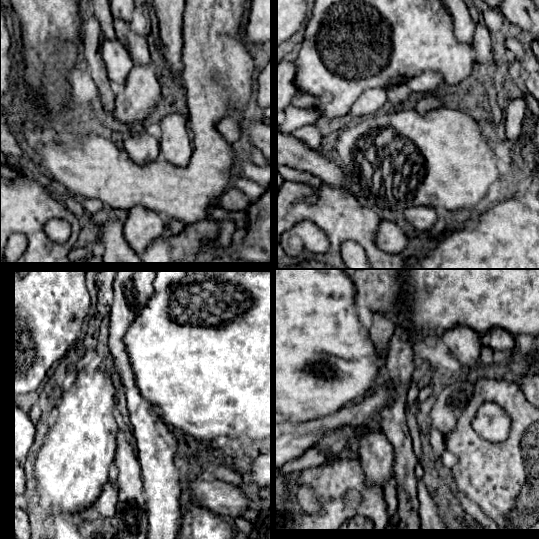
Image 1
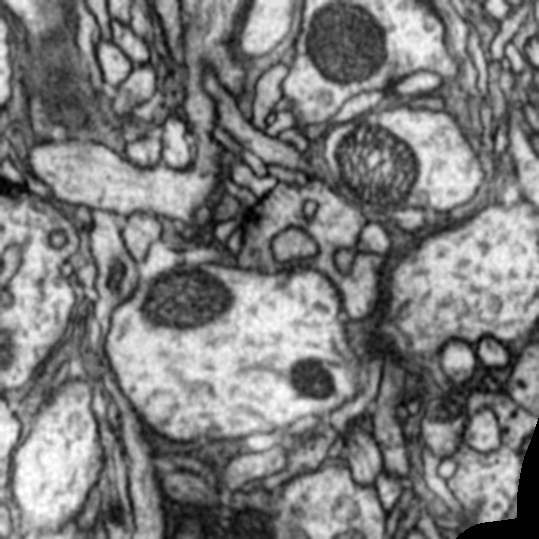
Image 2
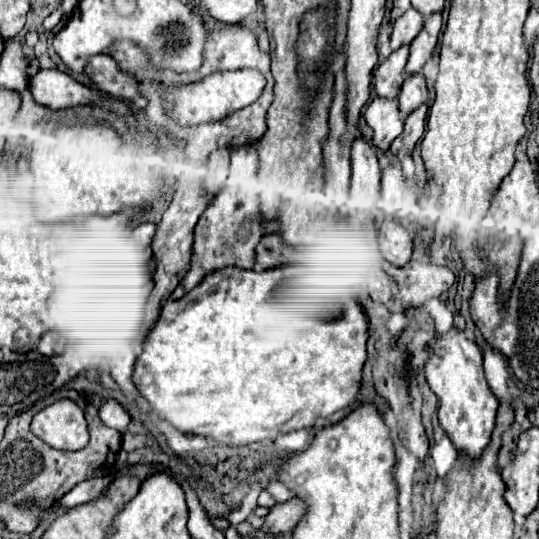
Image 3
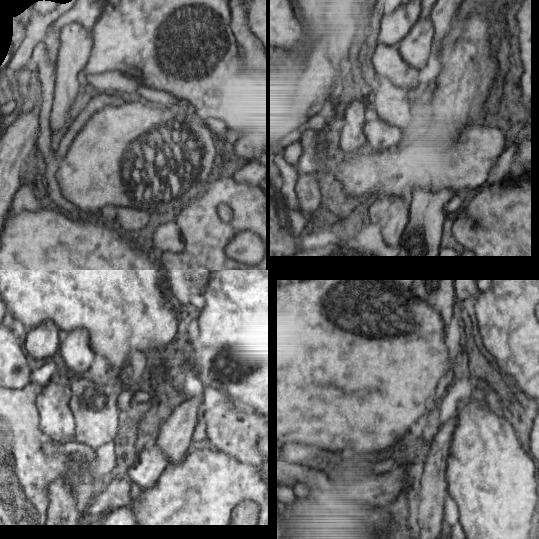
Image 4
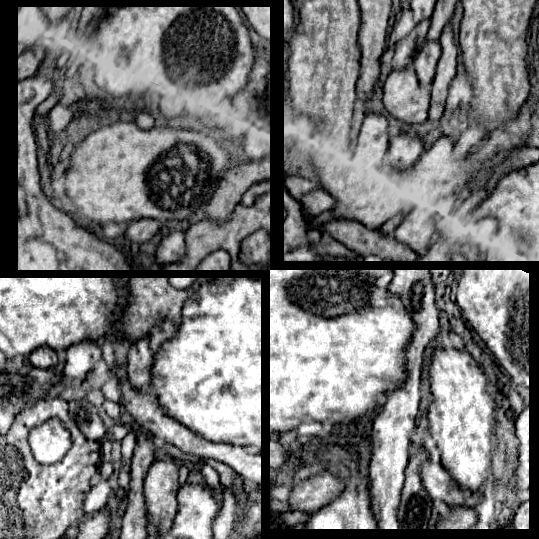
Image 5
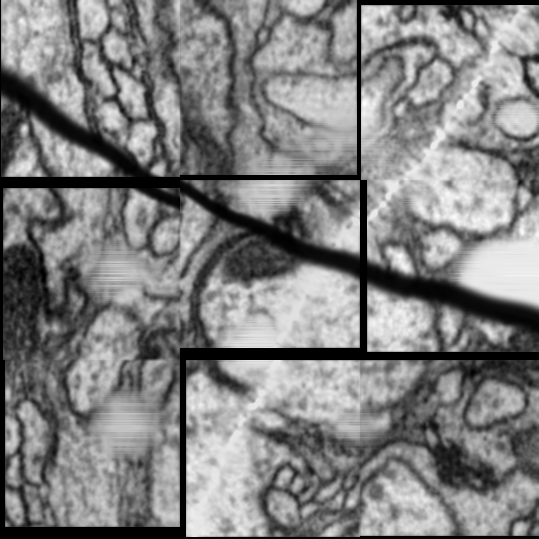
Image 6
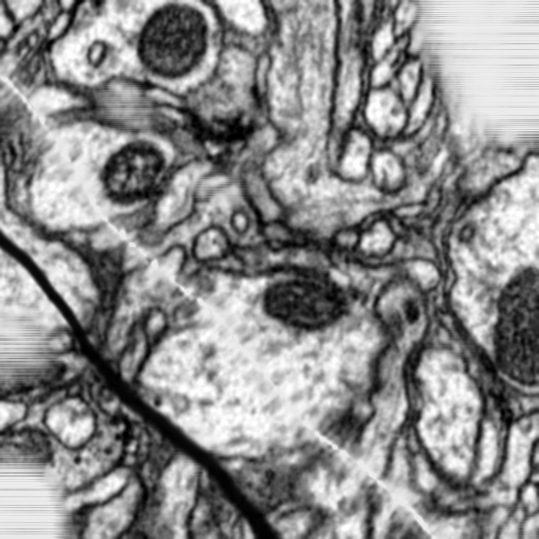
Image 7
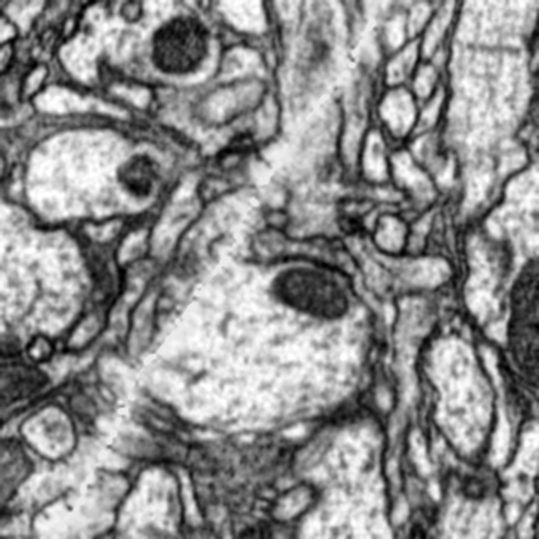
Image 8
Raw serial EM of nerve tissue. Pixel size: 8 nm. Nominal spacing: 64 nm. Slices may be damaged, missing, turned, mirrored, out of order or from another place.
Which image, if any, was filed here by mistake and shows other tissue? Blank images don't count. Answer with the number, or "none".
none

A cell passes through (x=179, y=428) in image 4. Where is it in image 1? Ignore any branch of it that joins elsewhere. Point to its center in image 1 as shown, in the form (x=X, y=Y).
(x=376, y=456)

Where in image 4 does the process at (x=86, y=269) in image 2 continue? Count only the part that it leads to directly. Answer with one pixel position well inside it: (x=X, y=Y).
(x=465, y=285)

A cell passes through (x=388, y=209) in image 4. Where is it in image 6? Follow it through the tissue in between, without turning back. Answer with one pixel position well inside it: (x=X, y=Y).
(x=167, y=235)

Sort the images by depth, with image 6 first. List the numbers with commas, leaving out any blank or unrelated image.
6, 3, 8, 7, 5, 1, 2, 4

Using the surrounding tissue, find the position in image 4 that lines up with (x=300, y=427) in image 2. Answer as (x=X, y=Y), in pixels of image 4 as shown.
(x=236, y=412)

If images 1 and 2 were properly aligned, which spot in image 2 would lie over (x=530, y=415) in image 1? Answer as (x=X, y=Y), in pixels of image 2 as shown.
(x=524, y=425)

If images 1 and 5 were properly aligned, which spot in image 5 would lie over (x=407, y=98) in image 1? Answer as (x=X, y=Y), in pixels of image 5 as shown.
(x=164, y=106)

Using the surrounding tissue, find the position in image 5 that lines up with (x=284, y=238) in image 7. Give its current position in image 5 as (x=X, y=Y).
(x=320, y=229)

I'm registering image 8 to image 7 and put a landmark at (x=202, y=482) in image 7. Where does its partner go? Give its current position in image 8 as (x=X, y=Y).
(x=185, y=484)

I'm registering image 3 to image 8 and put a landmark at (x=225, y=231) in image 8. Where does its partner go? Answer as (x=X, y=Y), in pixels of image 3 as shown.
(x=233, y=223)

